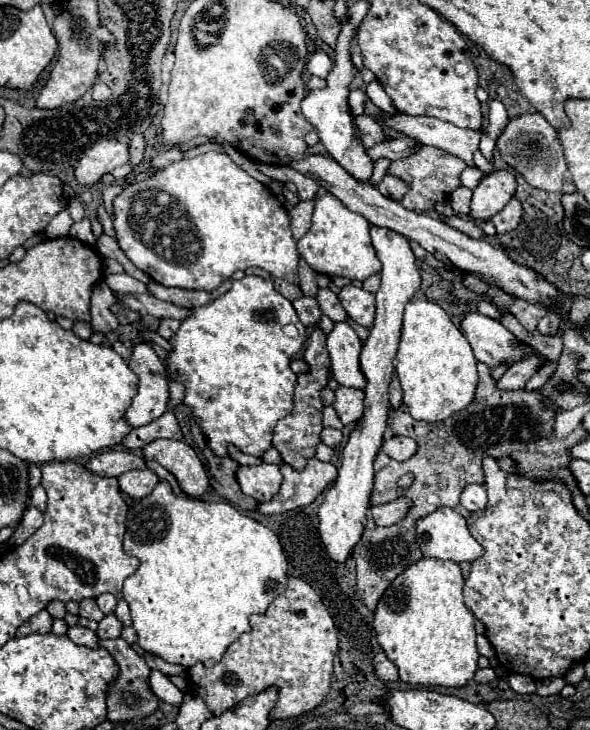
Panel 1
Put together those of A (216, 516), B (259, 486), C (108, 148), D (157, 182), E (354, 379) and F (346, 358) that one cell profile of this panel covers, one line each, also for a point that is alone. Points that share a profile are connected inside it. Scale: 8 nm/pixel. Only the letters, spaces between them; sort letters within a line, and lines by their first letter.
A
B
C
D
E F

